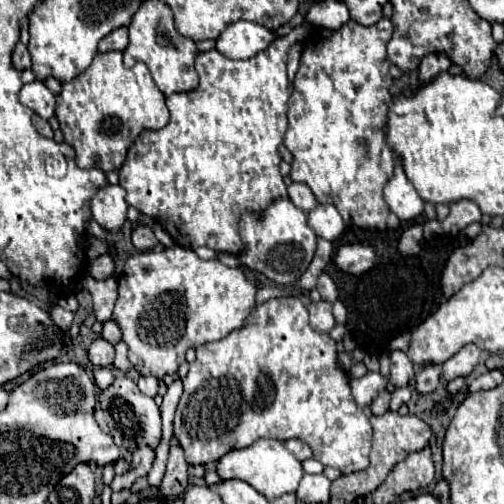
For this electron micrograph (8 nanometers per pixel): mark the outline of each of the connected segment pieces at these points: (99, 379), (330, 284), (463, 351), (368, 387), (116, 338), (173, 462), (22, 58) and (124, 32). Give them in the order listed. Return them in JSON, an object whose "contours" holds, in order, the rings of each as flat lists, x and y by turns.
{"contours":[[[96,368,94,370,94,380,98,384,98,388,108,388,112,382,114,382,114,372,112,368]],[[322,274,322,276,318,278,316,290,320,292,322,300,326,300,326,302,336,302,336,300,338,300,338,290,336,290,336,284,334,284,334,280,332,280,328,274]],[[466,344,464,348,460,348,452,358,448,358,442,364,444,380,450,382,458,376,468,376,474,370,474,366,478,364,478,358,480,358,480,348,476,344]],[[368,372,362,378,350,376,350,388,358,406,370,406,370,402,382,388,388,388,390,392,394,390,394,386,390,386,390,380,382,378,378,372]],[[108,320,108,322,104,322,104,330,102,330,102,338,104,340,108,340,110,344,118,344,120,342,120,328,118,328,118,324,116,322,112,322,112,320]],[[176,436,170,440,170,454,168,454,168,466,164,480,160,484,160,492,164,494,166,502,174,500,178,494,182,494,188,488,188,464,184,458,184,450]],[[18,42,16,48,14,48,14,66,18,66,18,70,24,70,24,68,30,68,32,66,28,48,22,42]],[[116,28,108,36,104,36,98,44,98,52,108,52,108,50,124,50,128,46,128,28]]]}

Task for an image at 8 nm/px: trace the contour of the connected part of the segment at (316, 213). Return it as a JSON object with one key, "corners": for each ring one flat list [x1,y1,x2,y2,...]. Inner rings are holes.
{"corners":[[334,204,316,206,314,210,308,212,308,218,310,218,310,226,314,226,314,232,330,242,336,240,346,230,346,224]]}

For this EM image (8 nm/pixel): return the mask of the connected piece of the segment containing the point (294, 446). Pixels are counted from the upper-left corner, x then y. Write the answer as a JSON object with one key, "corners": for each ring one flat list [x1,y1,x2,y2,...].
{"corners":[[286,440,286,448,302,462,302,460,306,460,306,458,312,458,312,450,310,450,310,446,308,444,304,444,302,440]]}

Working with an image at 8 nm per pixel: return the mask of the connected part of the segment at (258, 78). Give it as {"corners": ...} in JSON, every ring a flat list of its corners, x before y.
{"corners":[[310,23,301,24,295,27,284,38,278,38,274,40,266,50,262,50,262,54,256,54,254,58,248,58,248,60,230,60,226,56,222,56,218,50,210,50,210,52,200,52,198,58,196,58,196,72,200,76,200,84,196,90,192,92,182,92,182,94,172,94,168,96,166,104,168,104,168,110,170,110,170,122,160,128,160,130,144,130,138,140,130,146,128,150,128,156,126,156,126,162,124,166,120,168,118,176,120,176,120,186,126,190,126,202,134,208,138,208,140,212,152,216,154,220,158,220,162,224,162,228,172,236,172,240,182,246,182,248,190,248,190,250,196,250,198,246,208,246,216,252,228,252,228,254,234,254,238,256,242,250,244,250,244,242,238,234,238,222,242,218,242,212,250,210,250,212,264,212,274,200,278,198,286,198,288,192,286,192,286,184,284,184,284,178,280,176,280,144,284,140,284,132,286,132,286,102,288,102,288,96,290,96,290,82,288,82,288,74,286,74,286,54,288,54,288,48,290,48,298,40,302,41,304,37,312,30]]}

